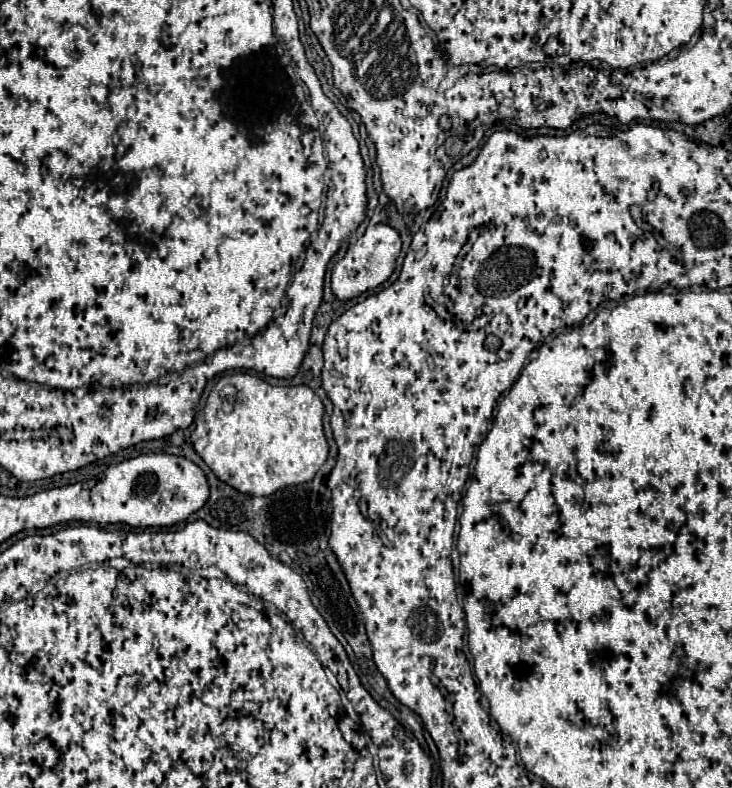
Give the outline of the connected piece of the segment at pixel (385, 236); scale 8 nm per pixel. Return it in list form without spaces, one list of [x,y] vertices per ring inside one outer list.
[[[370,225],[366,229],[366,233],[348,247],[346,255],[334,265],[332,271],[332,291],[338,299],[346,301],[346,299],[354,299],[358,295],[362,295],[368,289],[374,289],[378,285],[382,285],[394,271],[396,267],[396,259],[400,253],[402,241],[400,235],[394,227],[390,225]]]

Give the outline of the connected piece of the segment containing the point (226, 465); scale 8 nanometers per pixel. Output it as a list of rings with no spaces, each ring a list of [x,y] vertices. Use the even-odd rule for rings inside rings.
[[[234,373],[222,377],[216,387],[210,391],[208,401],[204,405],[202,425],[192,431],[192,443],[196,453],[204,459],[204,463],[212,469],[212,473],[246,495],[272,495],[278,489],[312,481],[322,463],[328,457],[328,441],[324,435],[324,405],[320,397],[308,385],[280,385],[274,387],[260,377],[248,373]],[[232,385],[236,389],[228,399],[220,397],[220,389]],[[224,405],[232,405],[232,411],[224,411]]]

